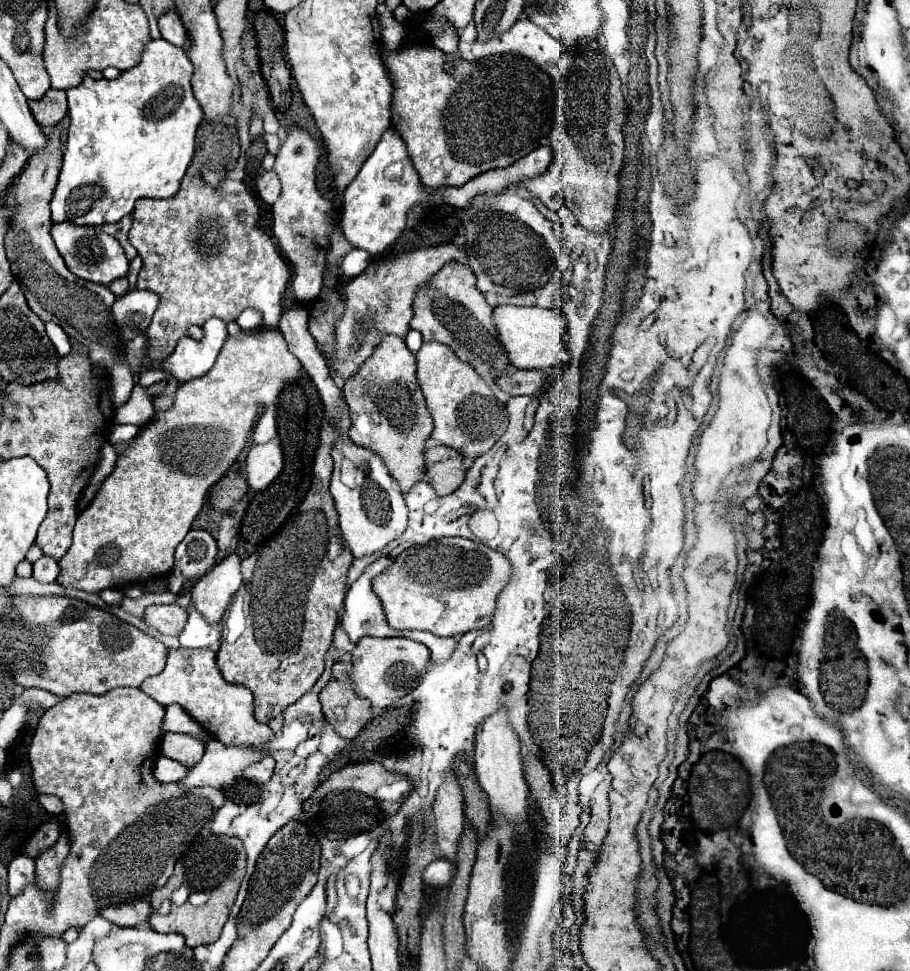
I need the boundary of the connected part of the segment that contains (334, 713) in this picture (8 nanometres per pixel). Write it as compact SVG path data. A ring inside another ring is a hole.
M336 661L332 667L332 681L328 681L320 693L326 721L344 739L354 739L360 729L372 719L370 701L358 697L352 691L350 671L352 663Z

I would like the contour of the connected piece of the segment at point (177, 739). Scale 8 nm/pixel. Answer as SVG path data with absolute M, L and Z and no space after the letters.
M166 733L160 744L161 755L182 761L182 765L186 765L188 769L194 767L202 759L204 749L206 747L202 741L188 735L180 735L180 733Z

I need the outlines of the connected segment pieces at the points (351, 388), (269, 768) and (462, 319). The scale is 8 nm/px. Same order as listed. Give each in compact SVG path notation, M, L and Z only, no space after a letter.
M386 335L384 341L374 347L370 359L362 363L362 369L358 369L354 377L348 377L342 393L352 421L348 437L356 445L378 453L402 491L410 489L424 475L422 453L424 441L432 431L432 417L428 415L422 391L418 389L414 353L408 351L404 339Z
M264 757L262 761L256 761L254 765L250 765L250 769L246 769L244 777L256 781L256 783L266 783L270 779L274 771L274 759L272 757Z
M450 261L434 277L430 277L422 289L418 289L418 297L414 297L414 317L410 319L410 327L420 331L424 341L440 341L448 345L458 355L458 359L472 365L484 379L490 379L508 369L508 359L498 345L490 315L492 307L476 289L476 277L472 269L458 261Z

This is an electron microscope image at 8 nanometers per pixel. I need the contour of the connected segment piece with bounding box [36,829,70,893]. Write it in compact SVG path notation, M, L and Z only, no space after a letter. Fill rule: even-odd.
M64 829L60 833L60 839L36 859L36 885L40 889L52 891L52 893L54 893L54 889L58 889L60 867L62 867L64 859L68 857L68 853L70 853L70 839Z

